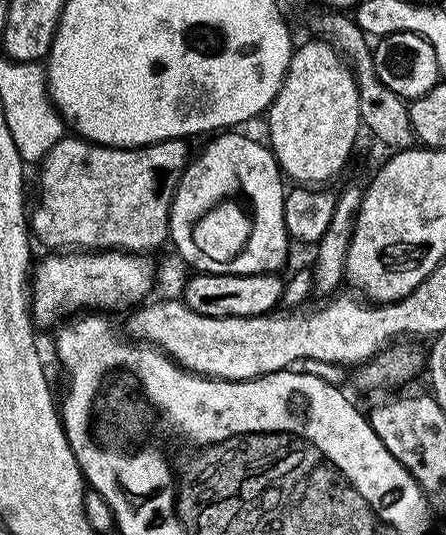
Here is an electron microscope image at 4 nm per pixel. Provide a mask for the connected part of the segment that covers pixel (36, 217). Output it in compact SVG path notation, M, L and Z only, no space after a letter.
M64 136L53 148L43 157L39 170L39 203L35 210L29 214L29 230L34 241L39 242L51 252L98 252L101 250L126 250L132 254L147 254L155 250L164 241L168 241L168 226L170 224L171 201L174 199L175 187L183 170L188 166L193 150L187 147L188 143L181 138L167 138L164 142L154 142L148 146L102 146L96 142L89 142L78 136Z

